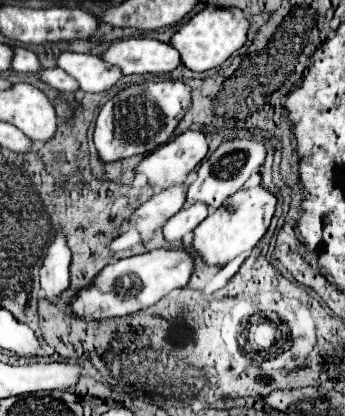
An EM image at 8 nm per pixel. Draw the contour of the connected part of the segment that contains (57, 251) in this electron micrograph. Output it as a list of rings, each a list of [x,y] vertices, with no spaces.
[[[60,232],[50,244],[40,268],[40,284],[44,290],[44,298],[52,304],[56,304],[62,292],[70,286],[70,250]]]

